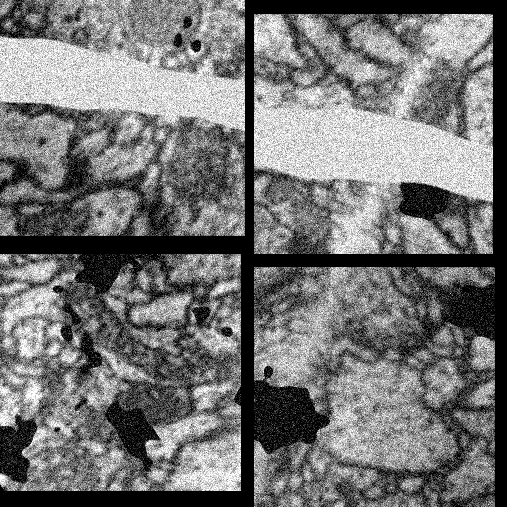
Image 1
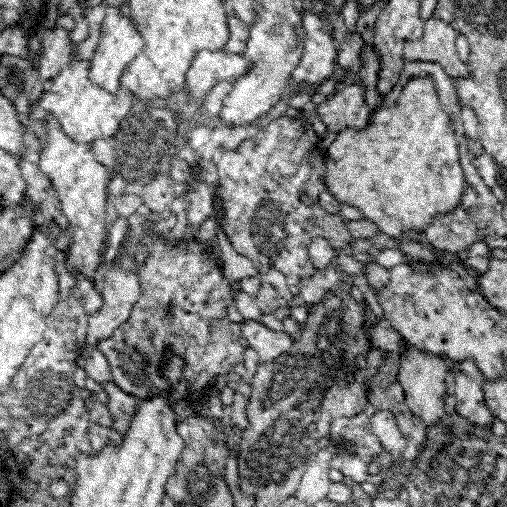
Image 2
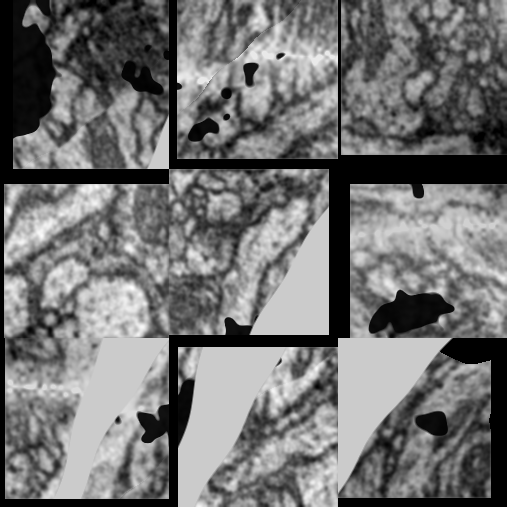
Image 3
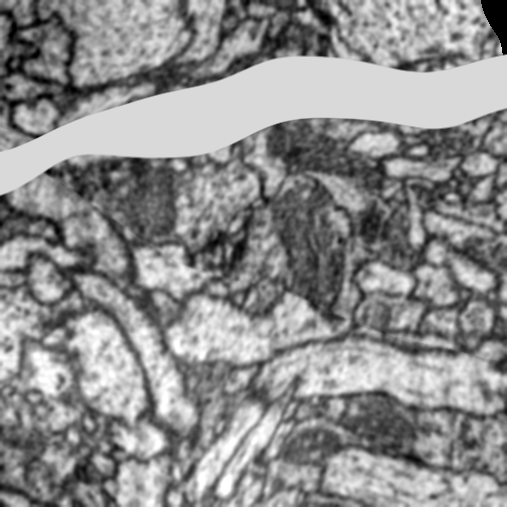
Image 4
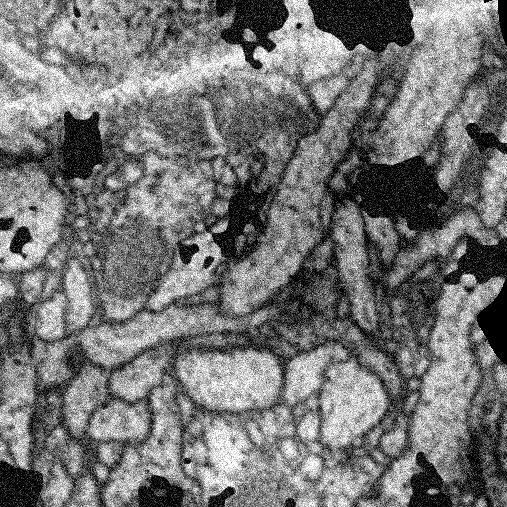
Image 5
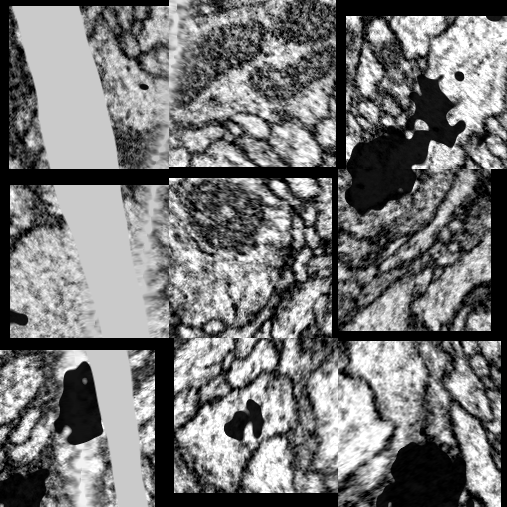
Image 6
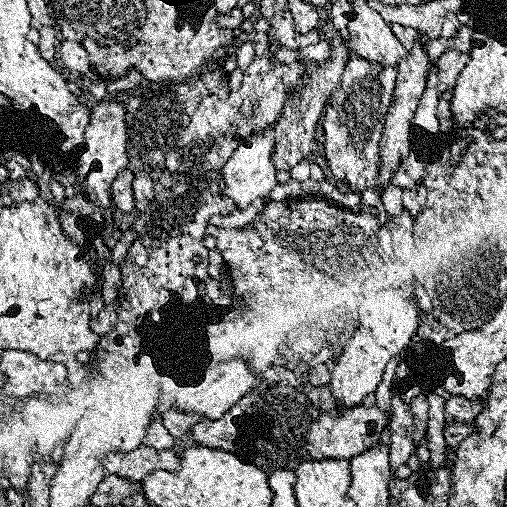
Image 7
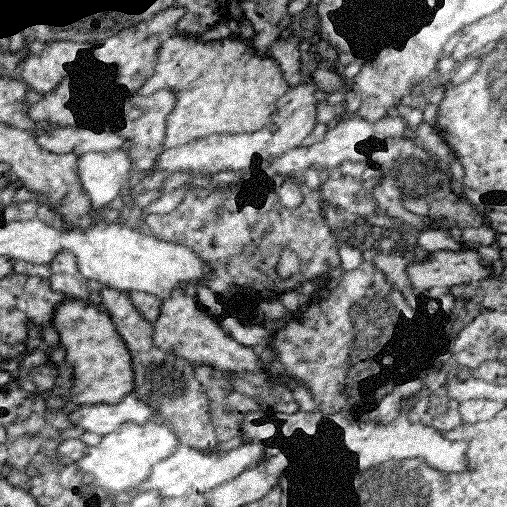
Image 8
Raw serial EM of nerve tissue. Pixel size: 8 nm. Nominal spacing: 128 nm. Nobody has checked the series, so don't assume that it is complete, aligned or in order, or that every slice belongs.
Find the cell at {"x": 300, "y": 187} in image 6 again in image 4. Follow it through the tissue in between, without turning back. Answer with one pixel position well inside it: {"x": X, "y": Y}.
{"x": 436, "y": 171}

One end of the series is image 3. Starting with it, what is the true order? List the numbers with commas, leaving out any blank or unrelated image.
3, 5, 4, 8, 7, 1, 2, 6

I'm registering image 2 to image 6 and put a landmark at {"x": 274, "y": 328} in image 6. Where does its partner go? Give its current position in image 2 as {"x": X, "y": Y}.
{"x": 195, "y": 144}

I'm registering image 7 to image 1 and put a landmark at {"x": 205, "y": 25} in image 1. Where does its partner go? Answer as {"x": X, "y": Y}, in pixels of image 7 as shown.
{"x": 441, "y": 312}

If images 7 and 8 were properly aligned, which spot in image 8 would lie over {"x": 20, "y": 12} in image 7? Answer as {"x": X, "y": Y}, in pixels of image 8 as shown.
{"x": 483, "y": 7}

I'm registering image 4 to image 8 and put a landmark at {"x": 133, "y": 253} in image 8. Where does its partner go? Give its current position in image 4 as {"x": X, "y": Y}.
{"x": 125, "y": 258}

